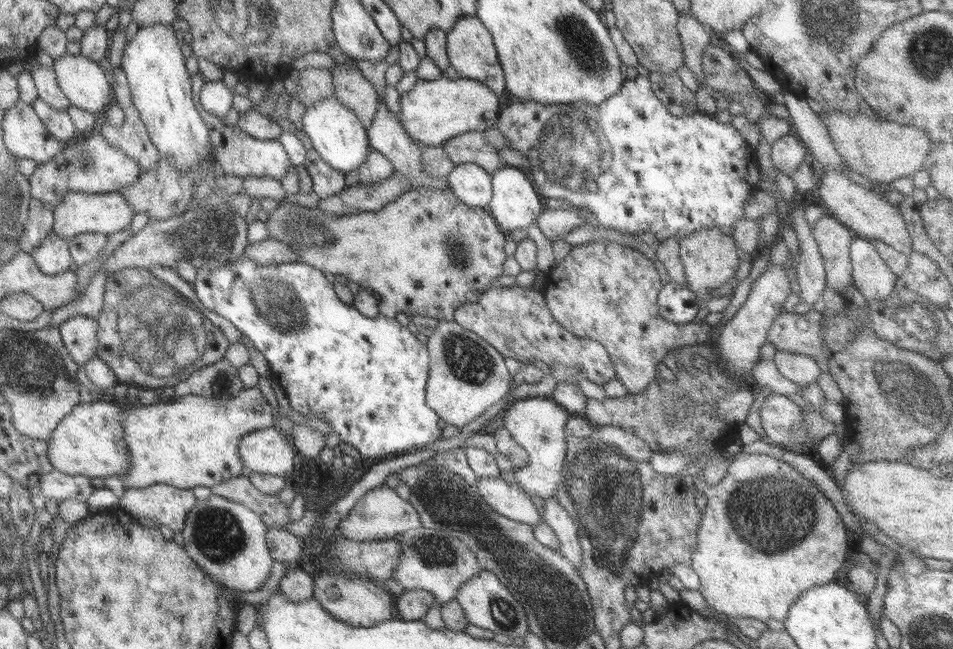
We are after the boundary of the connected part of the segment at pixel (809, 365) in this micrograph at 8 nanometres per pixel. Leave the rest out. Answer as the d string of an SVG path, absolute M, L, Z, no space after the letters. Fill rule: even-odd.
M778 350L773 361L777 370L788 380L796 382L801 387L817 383L822 370L811 356Z

